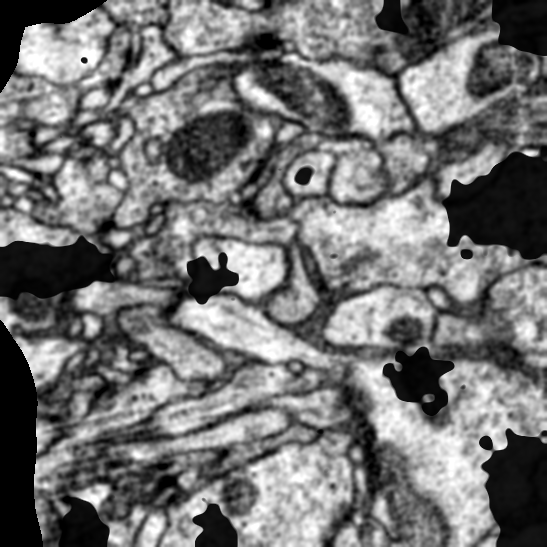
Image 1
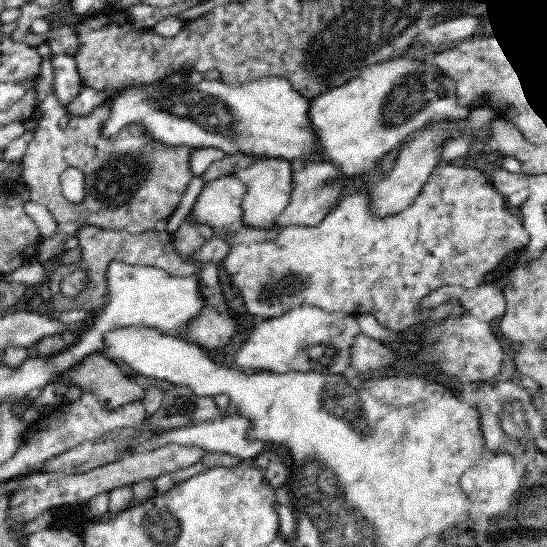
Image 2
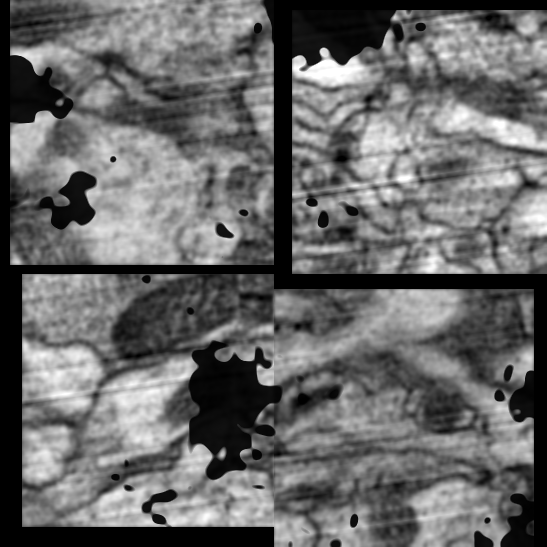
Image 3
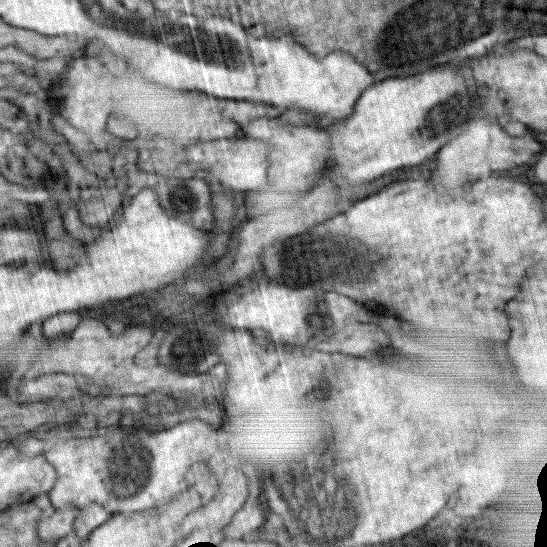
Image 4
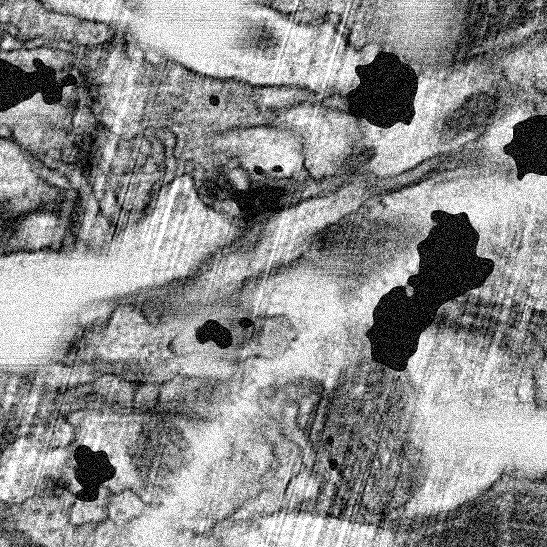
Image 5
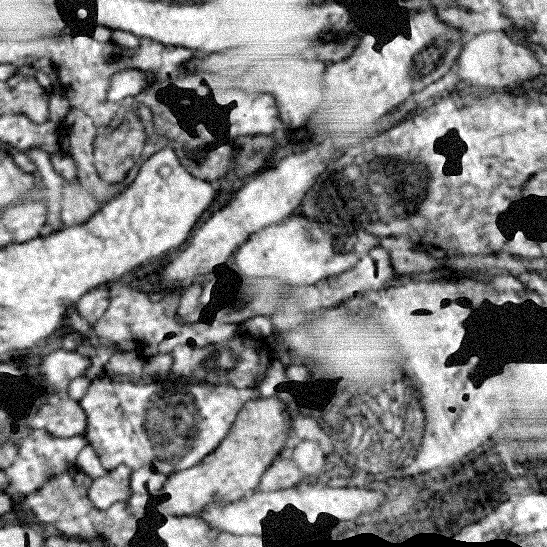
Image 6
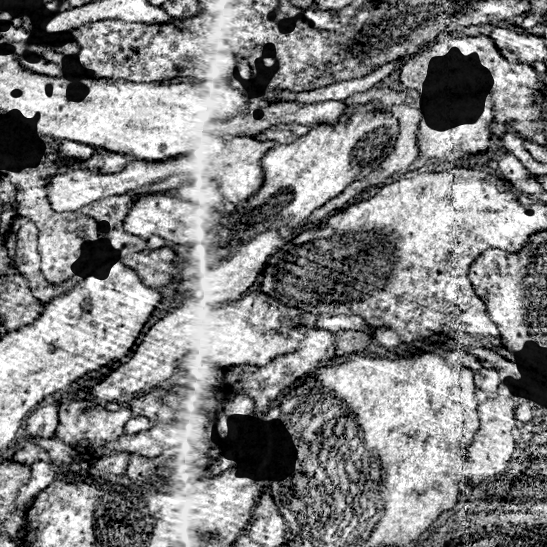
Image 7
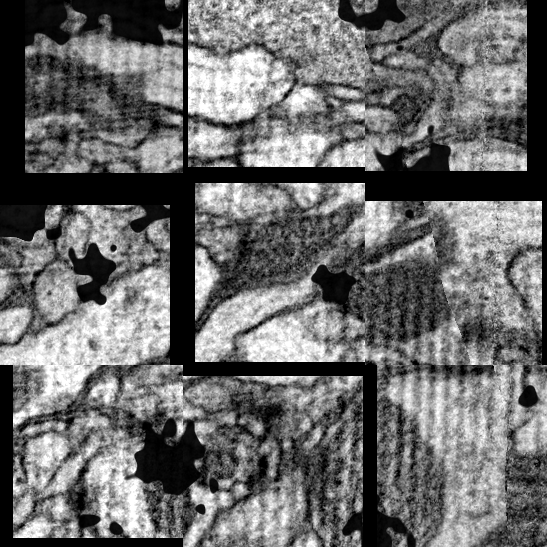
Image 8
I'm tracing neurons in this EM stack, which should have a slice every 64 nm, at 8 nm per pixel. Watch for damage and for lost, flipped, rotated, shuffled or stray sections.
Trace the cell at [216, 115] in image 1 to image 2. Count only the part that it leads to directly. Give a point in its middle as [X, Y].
[132, 182]

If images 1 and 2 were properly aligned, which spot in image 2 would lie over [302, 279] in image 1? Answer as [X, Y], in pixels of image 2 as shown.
[226, 306]

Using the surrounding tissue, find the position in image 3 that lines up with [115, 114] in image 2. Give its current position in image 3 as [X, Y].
[460, 107]

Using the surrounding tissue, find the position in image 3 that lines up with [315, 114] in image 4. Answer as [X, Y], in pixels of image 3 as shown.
[56, 406]

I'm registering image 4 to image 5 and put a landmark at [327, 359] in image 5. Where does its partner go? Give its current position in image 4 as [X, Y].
[273, 390]

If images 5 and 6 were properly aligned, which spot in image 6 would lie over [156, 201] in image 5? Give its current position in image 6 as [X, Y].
[141, 177]

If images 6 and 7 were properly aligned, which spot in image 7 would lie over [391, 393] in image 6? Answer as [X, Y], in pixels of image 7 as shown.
[345, 475]

